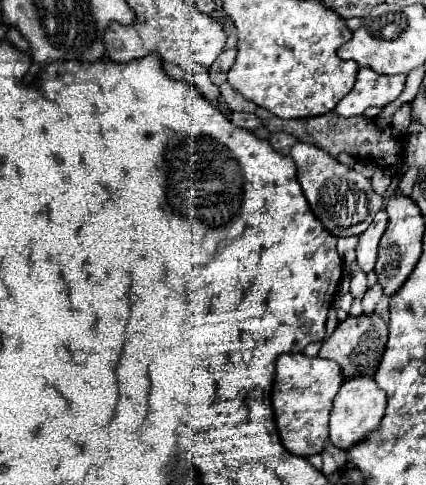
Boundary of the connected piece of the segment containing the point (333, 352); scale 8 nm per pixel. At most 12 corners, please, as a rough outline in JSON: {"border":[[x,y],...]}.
{"border":[[348,316],[318,356],[340,364],[344,380],[374,378],[388,328]]}

